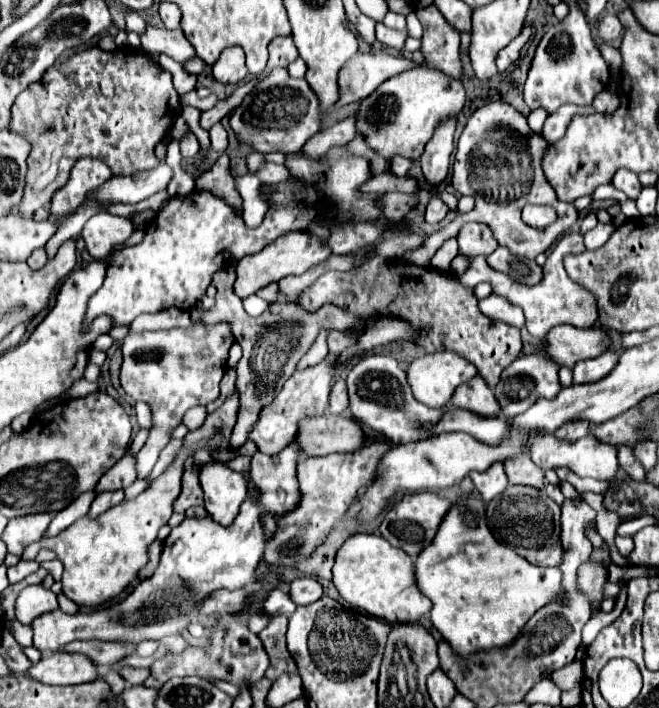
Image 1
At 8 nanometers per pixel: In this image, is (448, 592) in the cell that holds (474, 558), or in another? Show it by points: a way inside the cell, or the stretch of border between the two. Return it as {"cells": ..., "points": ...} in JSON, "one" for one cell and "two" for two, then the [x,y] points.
{"cells":"one","points":[[470,570],[456,577]]}

